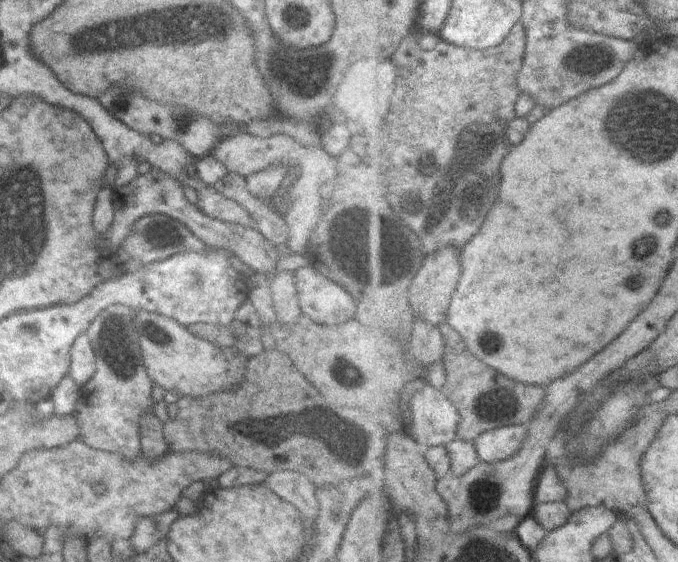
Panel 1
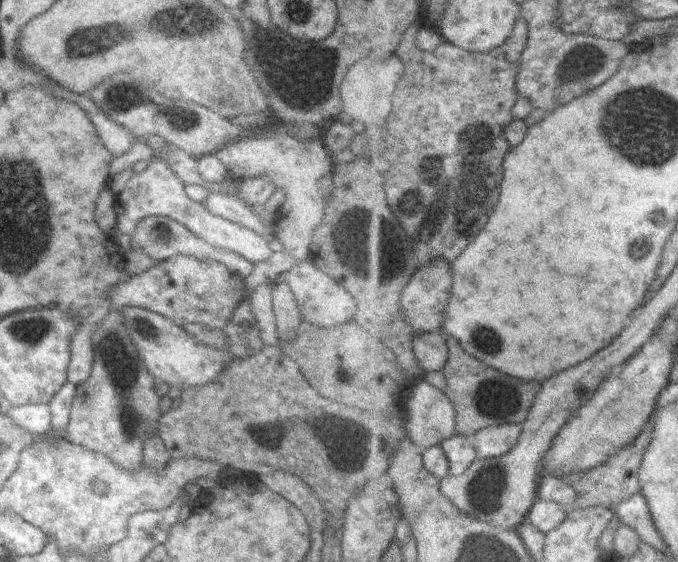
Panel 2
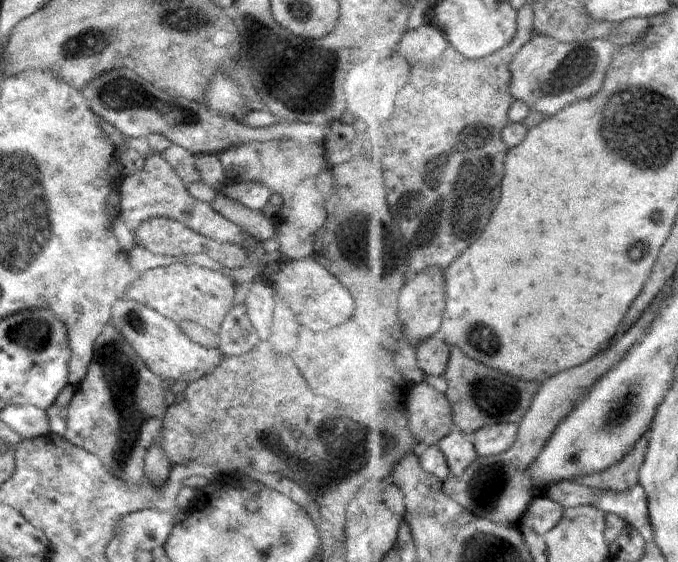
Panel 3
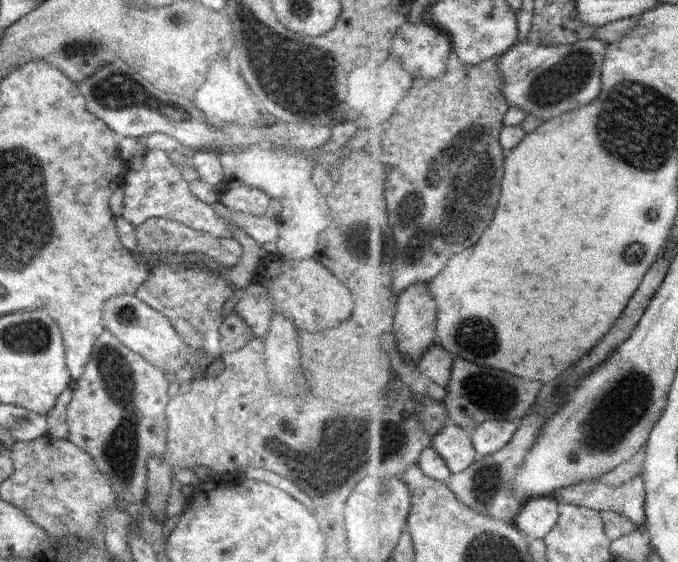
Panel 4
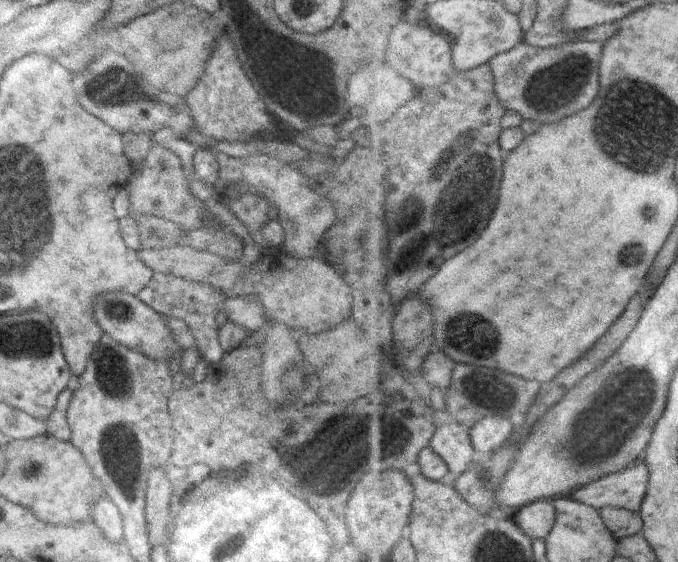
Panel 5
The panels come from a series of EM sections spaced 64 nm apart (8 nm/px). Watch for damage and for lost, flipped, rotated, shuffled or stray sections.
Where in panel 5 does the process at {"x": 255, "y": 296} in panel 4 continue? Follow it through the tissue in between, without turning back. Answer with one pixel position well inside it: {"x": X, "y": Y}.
{"x": 245, "y": 312}

